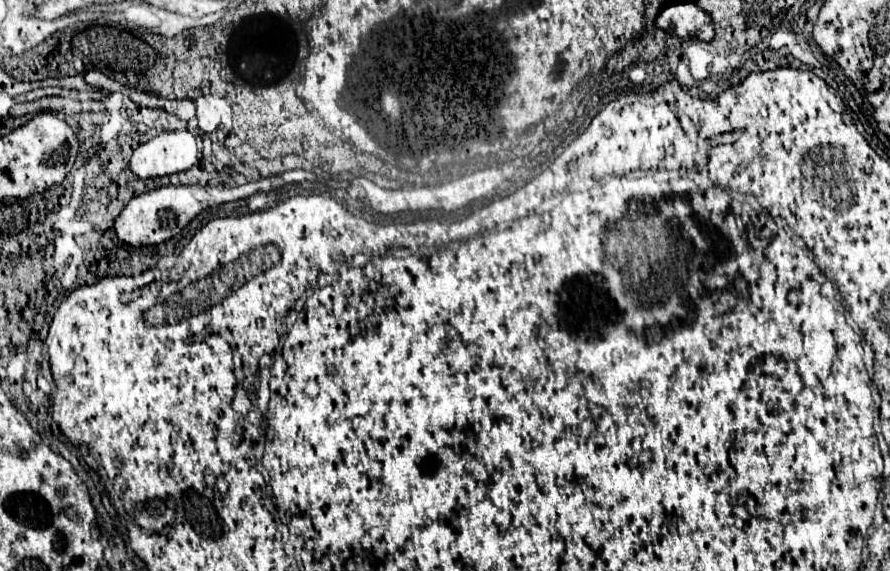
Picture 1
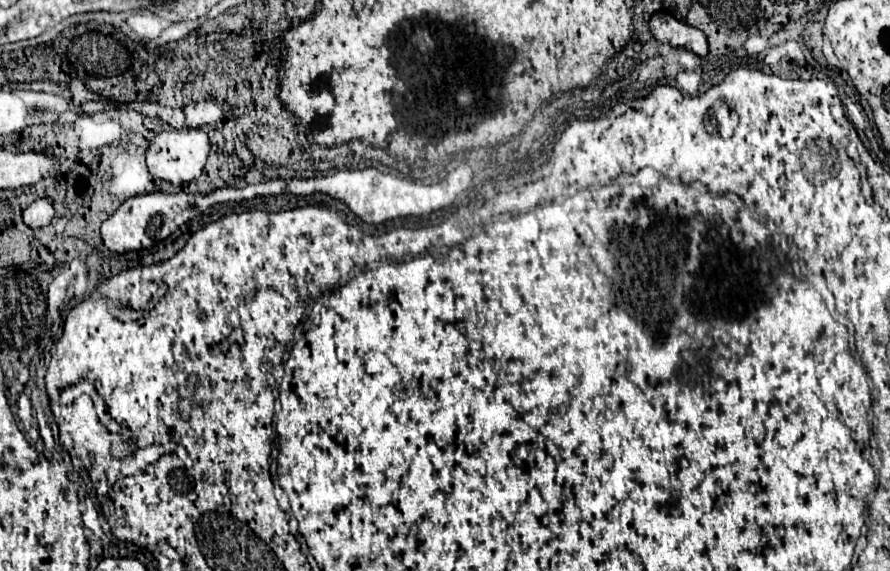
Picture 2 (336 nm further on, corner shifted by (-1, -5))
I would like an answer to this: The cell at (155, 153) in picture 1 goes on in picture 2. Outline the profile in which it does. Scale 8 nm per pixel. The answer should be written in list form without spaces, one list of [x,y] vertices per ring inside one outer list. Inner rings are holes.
[[[198,128],[170,130],[170,132],[160,132],[150,140],[150,146],[146,150],[146,164],[152,176],[172,182],[174,186],[180,186],[202,174],[208,152],[210,152],[210,142],[204,130]]]

